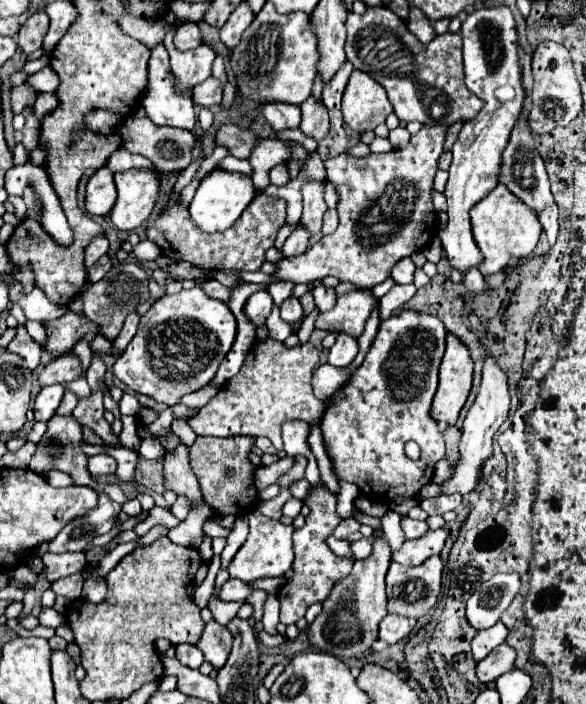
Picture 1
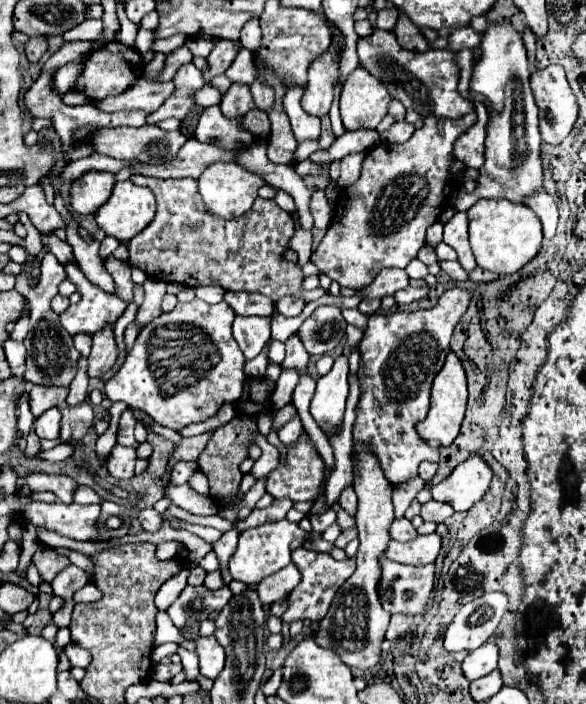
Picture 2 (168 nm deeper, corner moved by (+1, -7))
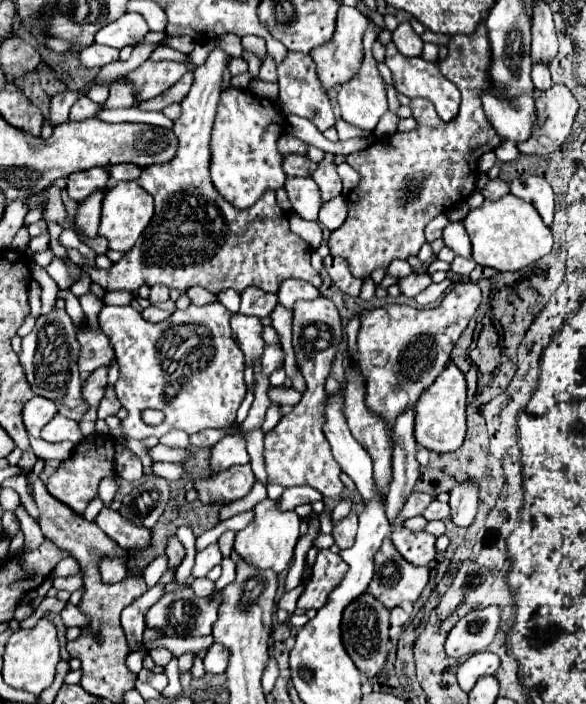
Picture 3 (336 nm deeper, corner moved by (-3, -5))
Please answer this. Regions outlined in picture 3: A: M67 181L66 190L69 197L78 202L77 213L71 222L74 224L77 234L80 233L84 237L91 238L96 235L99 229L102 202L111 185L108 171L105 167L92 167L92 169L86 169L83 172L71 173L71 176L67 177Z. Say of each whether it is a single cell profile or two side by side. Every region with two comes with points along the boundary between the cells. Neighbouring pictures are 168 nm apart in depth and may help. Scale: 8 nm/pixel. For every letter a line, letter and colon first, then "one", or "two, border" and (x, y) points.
A: two, border (107, 188), (97, 189), (78, 202)

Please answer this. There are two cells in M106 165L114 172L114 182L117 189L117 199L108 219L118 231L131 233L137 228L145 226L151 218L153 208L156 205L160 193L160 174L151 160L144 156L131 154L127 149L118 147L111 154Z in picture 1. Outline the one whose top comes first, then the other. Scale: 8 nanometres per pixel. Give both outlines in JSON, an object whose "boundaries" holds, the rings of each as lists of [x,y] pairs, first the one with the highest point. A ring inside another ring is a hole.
{"boundaries":[[[[118,147],[117,150],[111,154],[106,165],[114,173],[127,172],[131,169],[146,169],[159,176],[161,174],[151,160],[148,160],[148,158],[144,156],[131,154],[131,152],[128,152],[127,149],[122,147]]],[[[146,169],[114,173],[117,199],[108,219],[118,231],[131,233],[151,218],[160,193],[160,176]]]]}

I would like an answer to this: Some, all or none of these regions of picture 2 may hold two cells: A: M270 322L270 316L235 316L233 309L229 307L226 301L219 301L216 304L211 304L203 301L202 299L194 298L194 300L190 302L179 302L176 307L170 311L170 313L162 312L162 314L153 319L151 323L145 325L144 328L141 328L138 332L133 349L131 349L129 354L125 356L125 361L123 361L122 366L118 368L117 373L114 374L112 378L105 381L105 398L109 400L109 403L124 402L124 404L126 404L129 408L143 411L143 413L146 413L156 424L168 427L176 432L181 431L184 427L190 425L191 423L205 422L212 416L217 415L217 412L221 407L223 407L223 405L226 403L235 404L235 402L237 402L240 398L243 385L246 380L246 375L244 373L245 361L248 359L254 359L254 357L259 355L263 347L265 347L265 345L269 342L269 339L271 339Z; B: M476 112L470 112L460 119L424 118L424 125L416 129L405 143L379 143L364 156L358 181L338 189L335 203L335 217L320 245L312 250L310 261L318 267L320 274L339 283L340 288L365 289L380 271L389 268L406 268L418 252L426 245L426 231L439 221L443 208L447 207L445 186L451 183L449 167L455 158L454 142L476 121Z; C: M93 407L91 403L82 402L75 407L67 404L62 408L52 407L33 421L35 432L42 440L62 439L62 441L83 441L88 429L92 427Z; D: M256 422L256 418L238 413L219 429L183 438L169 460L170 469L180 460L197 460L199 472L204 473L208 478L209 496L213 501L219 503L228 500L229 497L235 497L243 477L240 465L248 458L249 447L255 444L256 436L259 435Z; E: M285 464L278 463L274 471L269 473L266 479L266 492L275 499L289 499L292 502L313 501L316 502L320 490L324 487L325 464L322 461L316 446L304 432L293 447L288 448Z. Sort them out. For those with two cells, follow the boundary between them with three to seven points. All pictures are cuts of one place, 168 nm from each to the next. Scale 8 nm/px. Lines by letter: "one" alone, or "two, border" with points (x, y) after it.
A: two, border (235, 316), (231, 325), (232, 337), (246, 359)
B: one
C: two, border (61, 408), (59, 423), (57, 437)
D: two, border (215, 430), (199, 453), (197, 460)
E: one

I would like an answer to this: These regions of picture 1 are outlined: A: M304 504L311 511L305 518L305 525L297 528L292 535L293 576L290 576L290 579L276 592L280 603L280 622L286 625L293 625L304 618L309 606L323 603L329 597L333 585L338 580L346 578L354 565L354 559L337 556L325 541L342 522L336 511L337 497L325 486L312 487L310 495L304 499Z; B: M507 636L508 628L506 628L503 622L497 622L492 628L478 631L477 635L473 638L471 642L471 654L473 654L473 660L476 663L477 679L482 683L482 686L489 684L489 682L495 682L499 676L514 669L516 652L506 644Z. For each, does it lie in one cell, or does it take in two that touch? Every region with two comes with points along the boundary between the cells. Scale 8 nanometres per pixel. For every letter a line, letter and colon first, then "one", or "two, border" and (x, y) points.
A: one
B: two, border (505, 643), (497, 645), (476, 663)

